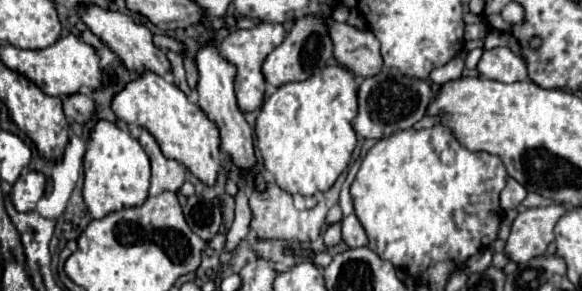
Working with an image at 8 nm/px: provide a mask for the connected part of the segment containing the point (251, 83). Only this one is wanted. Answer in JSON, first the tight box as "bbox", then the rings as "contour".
{"bbox":[220,23,284,113],"contour":[[[258,23],[258,27],[254,29],[238,29],[234,33],[230,33],[222,43],[220,43],[220,55],[232,63],[236,67],[236,81],[234,81],[234,89],[236,89],[236,99],[238,99],[238,109],[242,109],[242,113],[246,111],[254,111],[262,105],[262,97],[264,97],[264,75],[260,71],[262,61],[266,59],[266,55],[276,49],[280,43],[284,41],[284,27],[280,23]]]}

